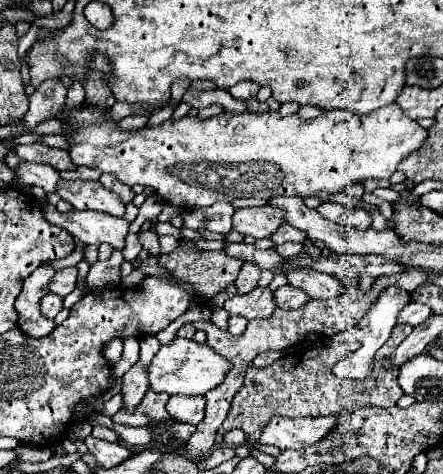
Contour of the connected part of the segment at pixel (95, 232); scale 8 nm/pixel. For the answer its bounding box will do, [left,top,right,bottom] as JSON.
[43,206,129,250]

